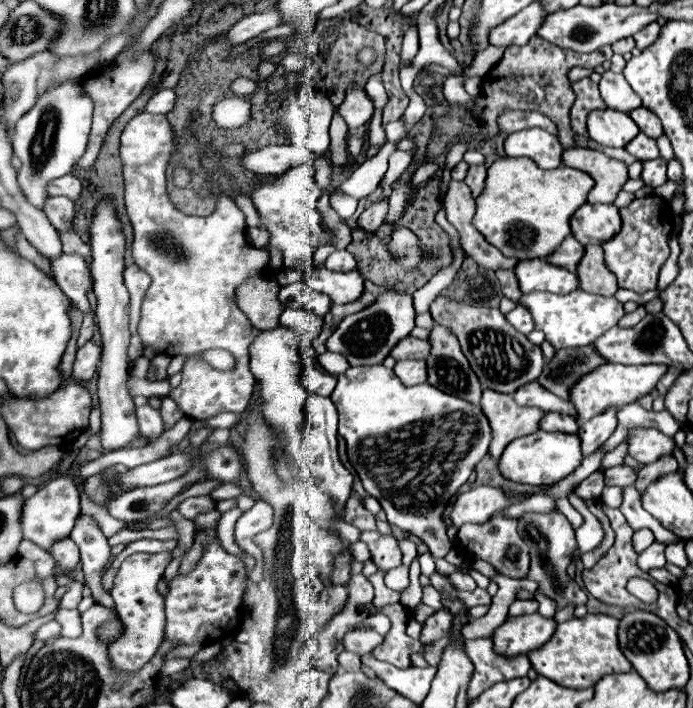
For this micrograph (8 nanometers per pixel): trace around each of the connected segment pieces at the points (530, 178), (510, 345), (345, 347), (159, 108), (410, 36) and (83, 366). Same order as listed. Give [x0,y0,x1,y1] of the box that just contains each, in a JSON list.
[[473,158,593,260],[429,296,545,394],[325,290,415,366],[145,90,175,114],[401,28,419,62],[71,340,103,382]]

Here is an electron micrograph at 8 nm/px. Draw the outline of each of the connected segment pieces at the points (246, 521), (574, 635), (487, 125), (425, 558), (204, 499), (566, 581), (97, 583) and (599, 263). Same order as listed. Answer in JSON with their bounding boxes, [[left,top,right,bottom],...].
[[235,500,273,582],[527,614,631,688],[427,36,613,158],[419,552,436,577],[179,496,215,520],[517,512,587,608],[69,514,113,608],[577,244,617,296]]

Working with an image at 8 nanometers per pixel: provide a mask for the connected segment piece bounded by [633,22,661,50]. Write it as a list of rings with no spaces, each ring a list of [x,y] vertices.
[[[651,22],[647,24],[643,30],[635,32],[635,42],[637,42],[637,48],[643,50],[643,48],[649,48],[649,44],[653,44],[657,38],[659,38],[659,32],[661,32],[661,26],[657,22]]]

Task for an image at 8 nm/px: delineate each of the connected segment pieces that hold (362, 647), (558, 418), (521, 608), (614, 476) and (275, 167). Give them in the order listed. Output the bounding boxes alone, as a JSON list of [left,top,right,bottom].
[[343,630,383,656],[539,412,579,434],[509,598,539,616],[605,466,637,486],[243,144,317,174]]

